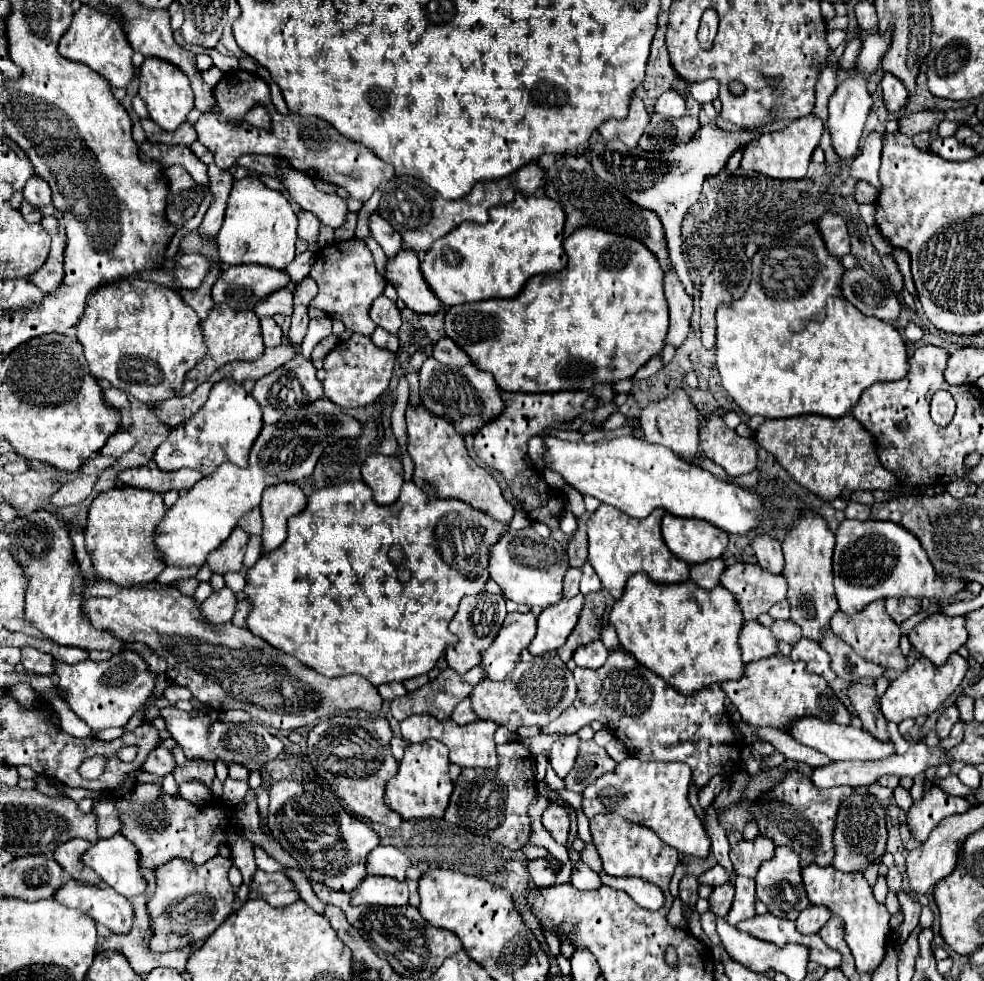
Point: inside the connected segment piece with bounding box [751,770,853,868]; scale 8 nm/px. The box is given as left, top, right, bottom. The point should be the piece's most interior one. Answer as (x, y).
(795, 813)

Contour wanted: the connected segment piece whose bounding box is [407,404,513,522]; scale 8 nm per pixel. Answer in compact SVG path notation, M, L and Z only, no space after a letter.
M407 404L407 454L415 464L413 482L417 486L433 484L437 496L441 498L463 498L487 510L495 520L501 522L513 520L513 506L509 506L503 500L497 480L469 456L465 436L459 434L453 428L453 424L449 424L449 420L437 418L423 404L419 406Z

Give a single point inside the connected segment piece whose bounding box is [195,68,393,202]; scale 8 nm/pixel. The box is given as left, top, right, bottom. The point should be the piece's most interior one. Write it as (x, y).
(351, 166)

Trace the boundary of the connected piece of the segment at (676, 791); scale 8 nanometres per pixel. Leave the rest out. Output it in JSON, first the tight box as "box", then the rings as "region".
{"box":[583,756,711,858],"region":[[[633,756],[619,762],[613,772],[599,776],[583,792],[583,812],[587,818],[597,812],[617,812],[631,822],[641,822],[681,854],[705,858],[711,850],[705,826],[689,804],[691,768],[685,762],[641,762]]]}

